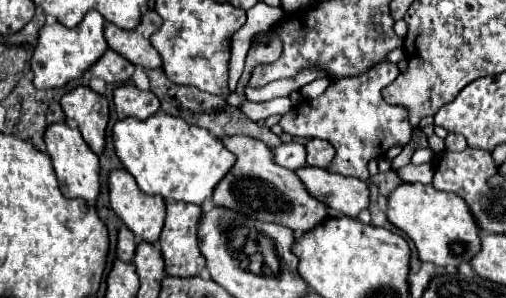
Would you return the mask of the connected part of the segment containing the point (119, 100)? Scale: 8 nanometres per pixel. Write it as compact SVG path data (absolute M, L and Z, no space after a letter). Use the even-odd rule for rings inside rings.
M133 85L117 87L113 93L113 103L119 117L137 117L137 119L149 119L161 107L155 93L139 91Z

